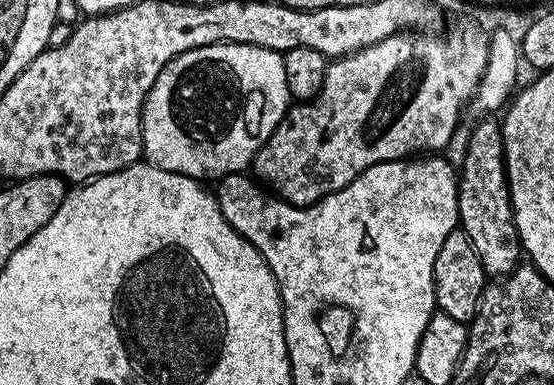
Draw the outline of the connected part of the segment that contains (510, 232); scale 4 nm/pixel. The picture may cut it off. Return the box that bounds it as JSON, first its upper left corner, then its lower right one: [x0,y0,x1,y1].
[458,120,524,279]

